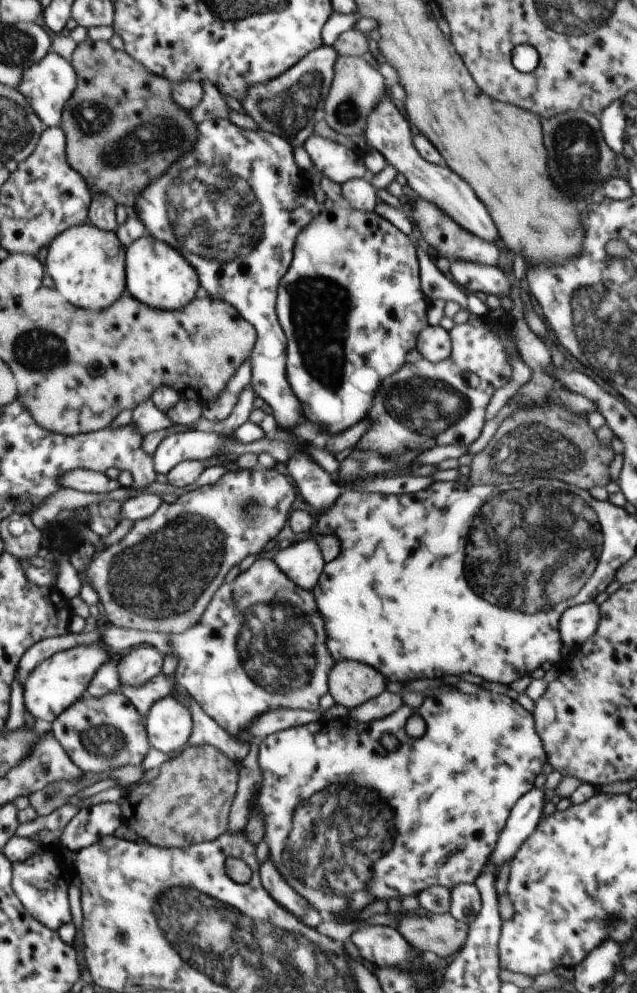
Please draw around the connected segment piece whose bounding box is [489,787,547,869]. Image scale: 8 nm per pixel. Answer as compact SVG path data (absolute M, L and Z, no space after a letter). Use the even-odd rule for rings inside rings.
M544 787L532 788L521 796L510 810L508 822L506 822L504 830L500 832L494 852L489 858L489 862L494 868L499 869L502 864L510 862L516 856L522 843L536 830L547 802L545 791Z

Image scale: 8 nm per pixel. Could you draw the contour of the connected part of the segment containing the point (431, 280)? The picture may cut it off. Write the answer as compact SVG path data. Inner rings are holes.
M419 247L416 249L419 274L423 293L434 302L443 303L445 301L456 301L460 308L469 313L469 318L477 318L468 310L468 298L464 292L454 284L454 280L449 280L436 267L435 258L431 254L426 254Z

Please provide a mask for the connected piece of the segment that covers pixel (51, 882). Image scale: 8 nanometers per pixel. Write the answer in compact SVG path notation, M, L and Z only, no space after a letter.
M50 854L44 856L30 856L24 862L13 864L14 892L21 899L24 908L49 929L57 931L63 924L72 922L70 904L68 904L68 886L66 882L58 880L56 862Z

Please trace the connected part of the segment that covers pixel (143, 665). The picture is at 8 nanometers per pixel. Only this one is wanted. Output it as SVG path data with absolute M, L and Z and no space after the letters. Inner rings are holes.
M137 645L116 661L121 684L144 686L162 673L162 662L164 655L153 645Z

